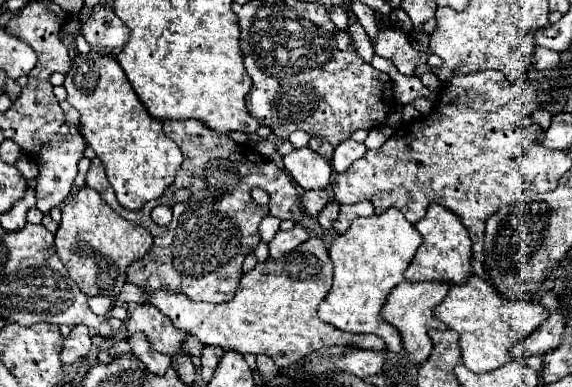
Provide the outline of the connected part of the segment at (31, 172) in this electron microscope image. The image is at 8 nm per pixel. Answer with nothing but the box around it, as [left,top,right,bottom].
[16,156,38,182]

